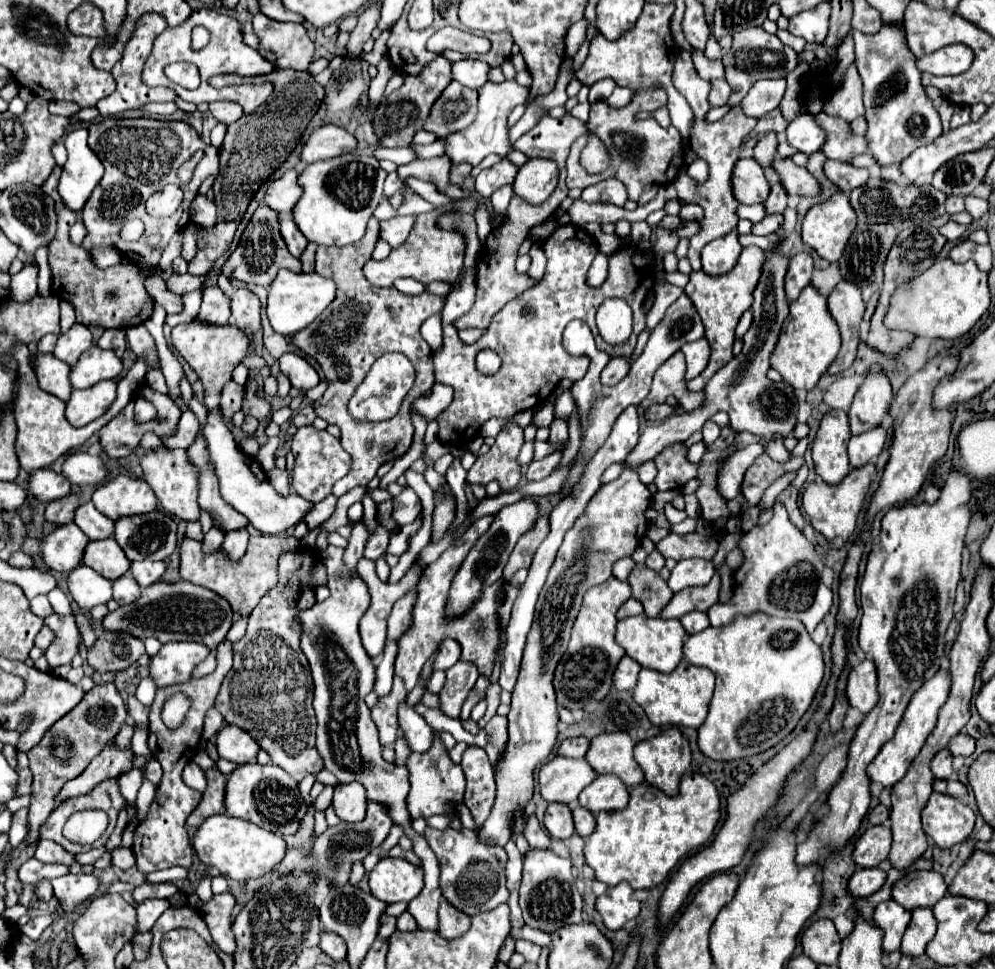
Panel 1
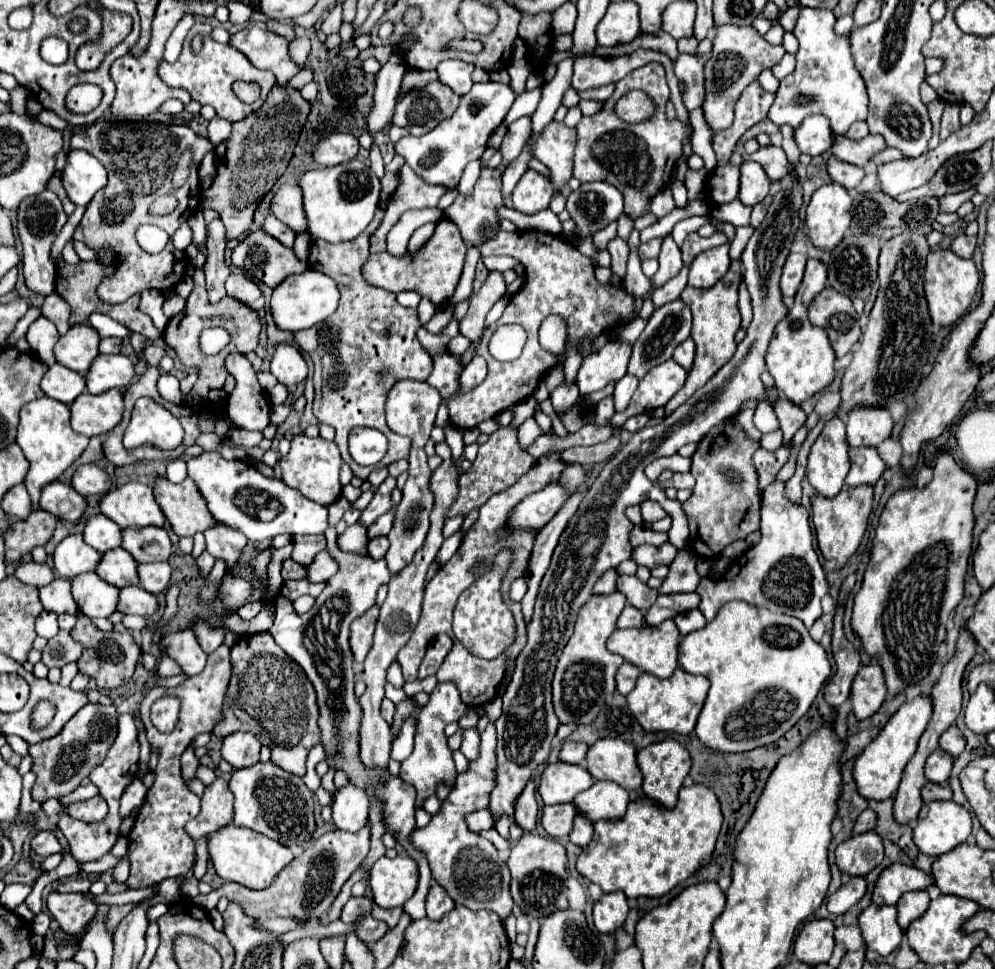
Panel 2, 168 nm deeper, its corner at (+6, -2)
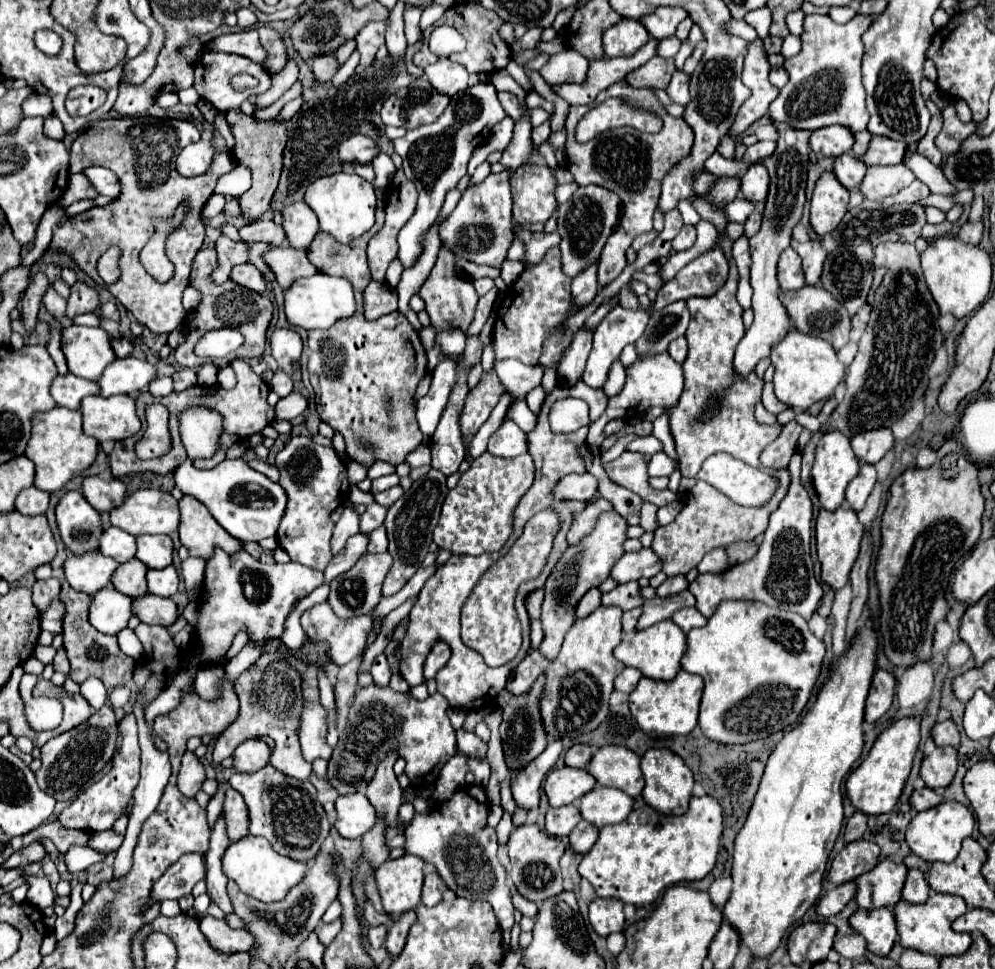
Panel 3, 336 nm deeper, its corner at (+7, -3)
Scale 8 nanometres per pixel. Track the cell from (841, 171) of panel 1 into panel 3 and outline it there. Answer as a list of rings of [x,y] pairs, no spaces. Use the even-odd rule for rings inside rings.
[[[842,154],[834,160],[834,174],[840,184],[850,190],[852,186],[858,186],[862,182],[862,178],[866,176],[866,166],[852,154]]]

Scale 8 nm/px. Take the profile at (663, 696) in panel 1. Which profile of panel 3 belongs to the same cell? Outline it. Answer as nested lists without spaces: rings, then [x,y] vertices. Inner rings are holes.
[[[680,670],[674,680],[652,680],[642,676],[636,690],[630,694],[630,712],[638,720],[644,732],[654,734],[690,734],[698,724],[698,706],[704,690],[704,680],[700,676]]]

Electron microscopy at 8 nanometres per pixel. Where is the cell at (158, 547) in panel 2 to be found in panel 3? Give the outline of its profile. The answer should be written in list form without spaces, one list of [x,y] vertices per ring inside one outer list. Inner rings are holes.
[[[138,536],[136,558],[148,568],[164,568],[172,564],[172,540],[170,536]]]

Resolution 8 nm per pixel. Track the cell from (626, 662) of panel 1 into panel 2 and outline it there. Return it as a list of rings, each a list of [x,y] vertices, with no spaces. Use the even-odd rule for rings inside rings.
[[[623,663],[619,667],[619,671],[617,671],[617,677],[615,677],[617,679],[617,691],[621,695],[627,695],[635,687],[637,677],[639,677],[639,669],[635,665],[631,665],[631,663]]]

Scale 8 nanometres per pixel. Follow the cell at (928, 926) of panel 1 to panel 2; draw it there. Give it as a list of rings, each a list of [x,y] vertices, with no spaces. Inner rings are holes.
[[[909,891],[901,895],[901,901],[897,903],[899,909],[899,925],[901,929],[907,929],[907,925],[915,919],[919,919],[927,907],[929,907],[929,893],[927,891]]]

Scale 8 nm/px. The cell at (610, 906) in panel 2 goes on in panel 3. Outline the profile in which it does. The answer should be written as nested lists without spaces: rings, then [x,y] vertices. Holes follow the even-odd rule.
[[[594,898],[590,902],[590,924],[600,936],[620,932],[624,928],[624,912],[618,898]]]

